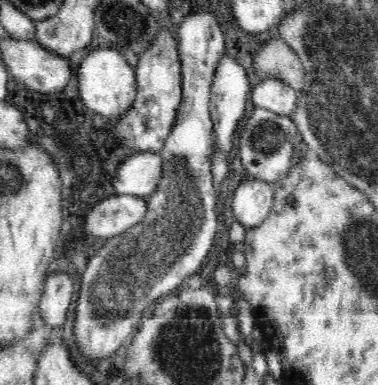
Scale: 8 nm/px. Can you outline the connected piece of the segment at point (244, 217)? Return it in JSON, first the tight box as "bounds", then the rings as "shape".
{"bounds":[232,178,274,229],"shape":[[[251,178],[242,180],[232,200],[233,218],[246,229],[255,229],[267,220],[274,200],[269,183]]]}

